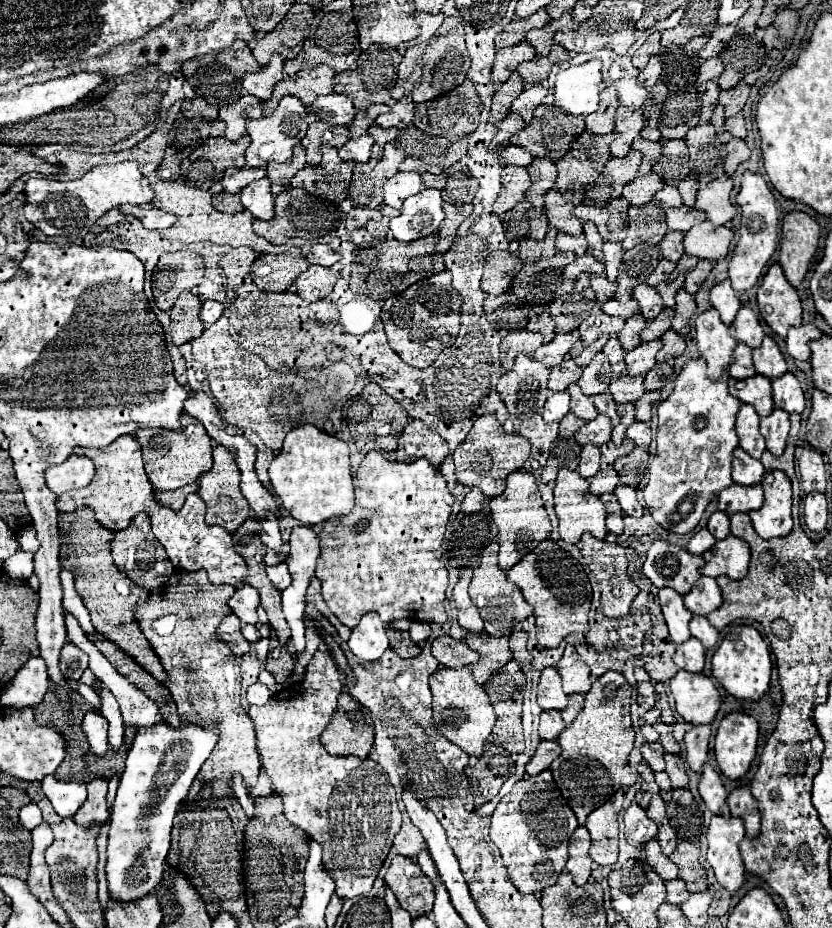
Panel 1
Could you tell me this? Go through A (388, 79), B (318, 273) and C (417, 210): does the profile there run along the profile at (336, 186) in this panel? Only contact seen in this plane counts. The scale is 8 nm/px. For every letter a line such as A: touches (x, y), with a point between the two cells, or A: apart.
A: apart
B: apart
C: apart

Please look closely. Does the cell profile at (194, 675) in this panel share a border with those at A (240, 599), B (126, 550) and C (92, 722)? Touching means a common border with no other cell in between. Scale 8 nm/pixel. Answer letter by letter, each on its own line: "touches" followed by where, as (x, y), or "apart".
A: touches (229, 599)
B: touches (166, 583)
C: apart

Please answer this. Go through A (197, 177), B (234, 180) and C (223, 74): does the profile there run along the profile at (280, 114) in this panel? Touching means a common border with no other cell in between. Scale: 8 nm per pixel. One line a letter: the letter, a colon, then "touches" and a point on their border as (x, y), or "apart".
A: touches (246, 148)
B: touches (255, 167)
C: apart

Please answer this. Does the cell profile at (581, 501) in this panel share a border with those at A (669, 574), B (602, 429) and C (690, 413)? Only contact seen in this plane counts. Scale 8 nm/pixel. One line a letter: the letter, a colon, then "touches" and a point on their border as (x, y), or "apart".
A: apart
B: apart
C: apart

